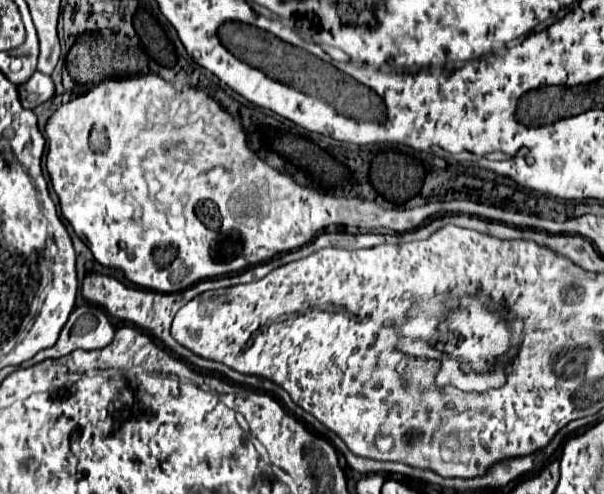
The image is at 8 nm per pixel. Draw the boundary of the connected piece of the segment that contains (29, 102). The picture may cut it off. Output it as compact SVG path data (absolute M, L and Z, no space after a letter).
M36 71L24 85L18 87L24 109L34 109L54 95L54 83L48 75Z

